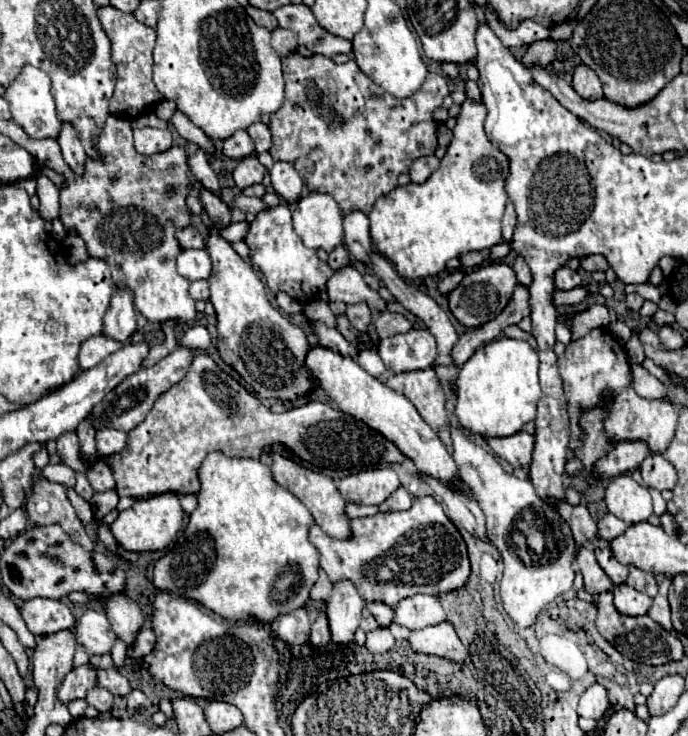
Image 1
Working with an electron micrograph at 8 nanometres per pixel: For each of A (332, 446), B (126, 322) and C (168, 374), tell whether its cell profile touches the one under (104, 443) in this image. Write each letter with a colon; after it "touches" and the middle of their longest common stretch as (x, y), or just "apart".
A: touches (126, 443)
B: apart
C: touches (112, 427)

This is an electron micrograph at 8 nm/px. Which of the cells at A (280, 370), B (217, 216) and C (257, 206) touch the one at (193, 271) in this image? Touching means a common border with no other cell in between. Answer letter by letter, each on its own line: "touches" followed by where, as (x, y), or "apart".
A: touches (211, 262)
B: apart
C: apart

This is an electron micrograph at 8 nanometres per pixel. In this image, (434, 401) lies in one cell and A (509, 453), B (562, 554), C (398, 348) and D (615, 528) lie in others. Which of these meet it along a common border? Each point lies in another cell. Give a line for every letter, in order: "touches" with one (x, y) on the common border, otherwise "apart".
A: apart
B: touches (451, 440)
C: touches (411, 370)
D: apart

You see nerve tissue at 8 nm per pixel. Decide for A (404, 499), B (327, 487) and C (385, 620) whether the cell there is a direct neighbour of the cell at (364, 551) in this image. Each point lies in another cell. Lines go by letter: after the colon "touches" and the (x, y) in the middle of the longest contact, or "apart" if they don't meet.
A: touches (400, 510)
B: touches (335, 537)
C: touches (382, 602)

